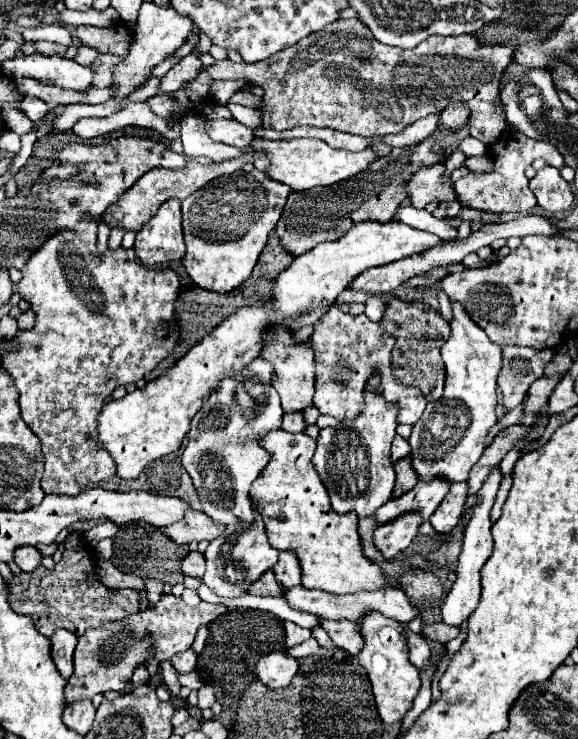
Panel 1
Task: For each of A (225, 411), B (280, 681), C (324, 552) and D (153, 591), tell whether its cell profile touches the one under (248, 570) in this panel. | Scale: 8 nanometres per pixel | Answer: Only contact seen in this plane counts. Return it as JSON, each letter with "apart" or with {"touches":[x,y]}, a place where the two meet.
{"A":{"touches":[241,522]},"B":"apart","C":{"touches":[266,527]},"D":"apart"}

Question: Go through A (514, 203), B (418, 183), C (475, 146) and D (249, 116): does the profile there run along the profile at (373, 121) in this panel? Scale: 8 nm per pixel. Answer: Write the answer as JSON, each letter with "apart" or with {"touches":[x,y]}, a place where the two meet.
{"A":{"touches":[499,137]},"B":"apart","C":{"touches":[480,140]},"D":{"touches":[260,115]}}

